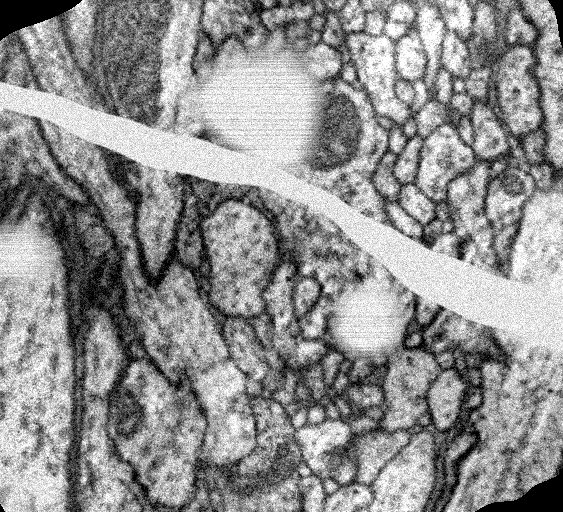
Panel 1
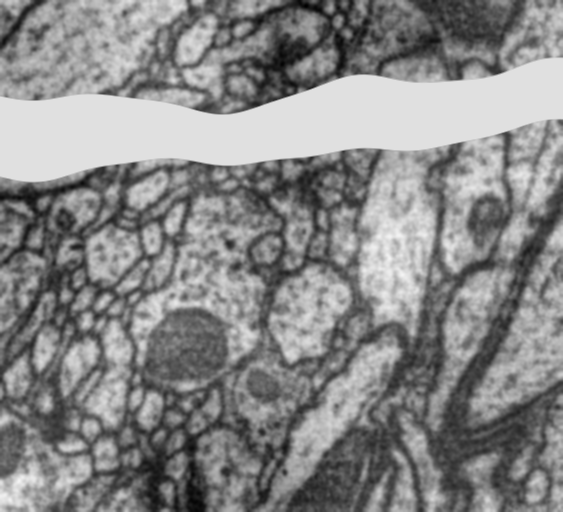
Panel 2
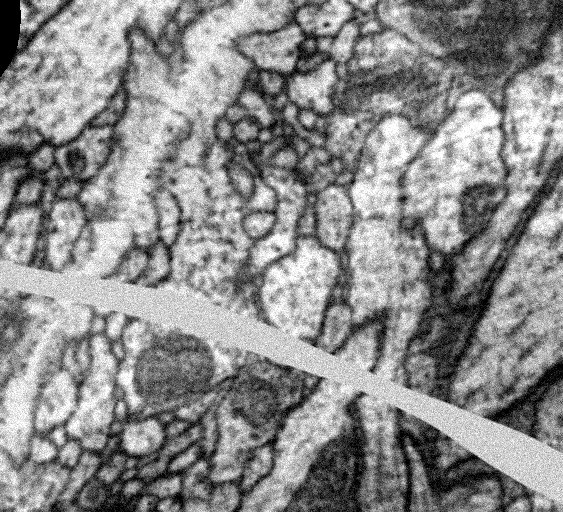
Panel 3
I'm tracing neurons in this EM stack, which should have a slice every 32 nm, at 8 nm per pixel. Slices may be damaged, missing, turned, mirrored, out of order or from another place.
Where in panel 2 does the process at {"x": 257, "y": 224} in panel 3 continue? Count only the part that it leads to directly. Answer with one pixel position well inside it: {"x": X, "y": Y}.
{"x": 266, "y": 252}

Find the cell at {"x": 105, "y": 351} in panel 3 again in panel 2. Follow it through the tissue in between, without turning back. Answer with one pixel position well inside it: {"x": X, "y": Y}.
{"x": 109, "y": 401}

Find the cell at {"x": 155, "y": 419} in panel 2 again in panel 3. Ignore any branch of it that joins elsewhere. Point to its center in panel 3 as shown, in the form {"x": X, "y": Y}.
{"x": 140, "y": 439}

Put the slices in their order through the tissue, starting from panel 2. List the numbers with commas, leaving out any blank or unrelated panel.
2, 1, 3

